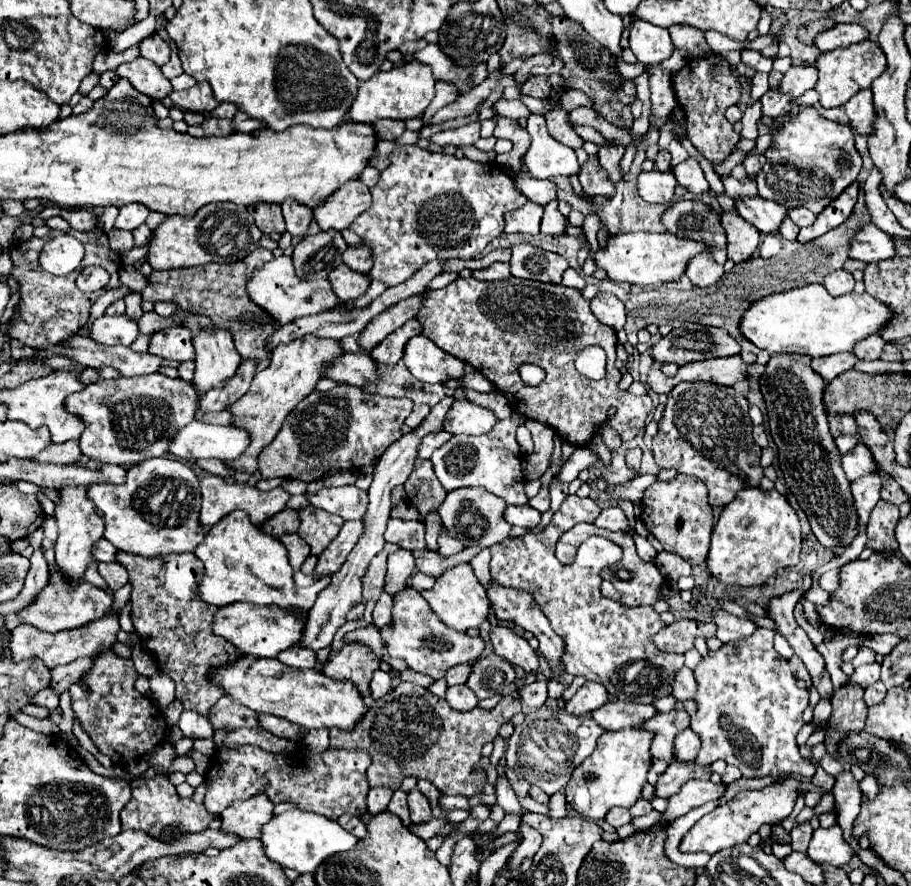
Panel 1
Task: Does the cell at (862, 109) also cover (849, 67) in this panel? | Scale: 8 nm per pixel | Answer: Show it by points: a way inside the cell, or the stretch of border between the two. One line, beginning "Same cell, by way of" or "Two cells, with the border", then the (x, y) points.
Two cells, with the border (844, 106), (851, 99), (851, 96), (854, 96), (859, 90), (871, 89)

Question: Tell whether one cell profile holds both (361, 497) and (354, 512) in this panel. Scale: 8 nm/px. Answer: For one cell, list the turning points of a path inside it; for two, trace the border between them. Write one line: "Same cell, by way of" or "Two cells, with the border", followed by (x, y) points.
Same cell, by way of (362, 505)

